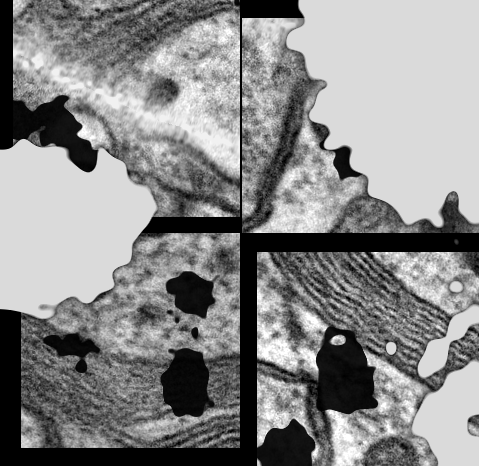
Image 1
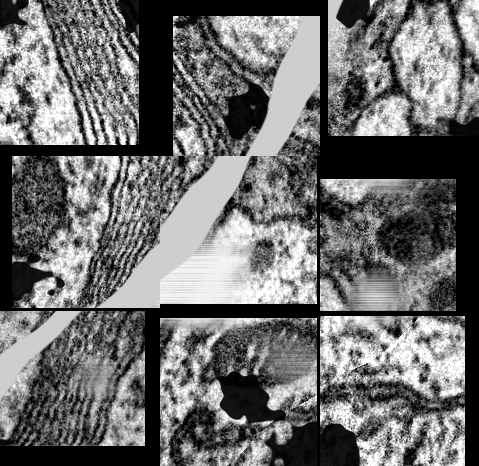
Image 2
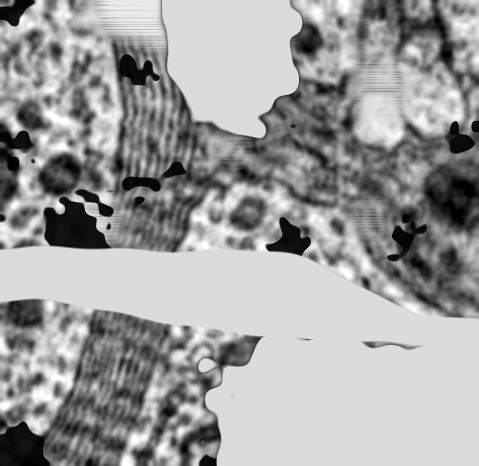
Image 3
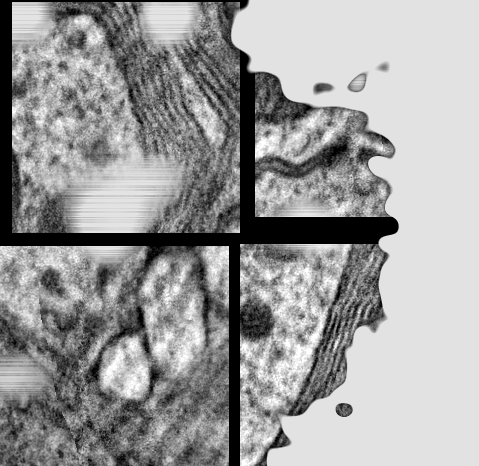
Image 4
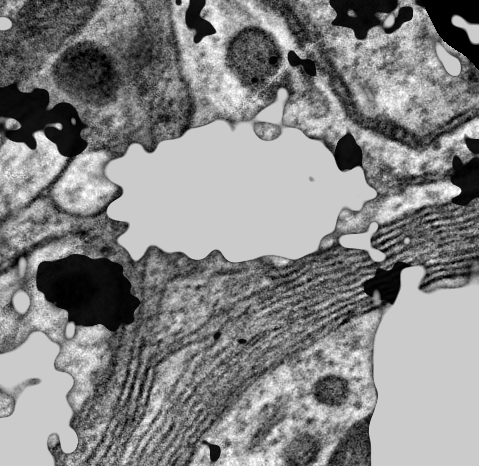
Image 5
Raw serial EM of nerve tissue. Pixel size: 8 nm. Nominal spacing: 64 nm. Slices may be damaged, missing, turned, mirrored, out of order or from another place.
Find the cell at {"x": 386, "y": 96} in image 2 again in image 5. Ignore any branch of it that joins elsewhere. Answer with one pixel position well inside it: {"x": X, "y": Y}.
{"x": 89, "y": 182}

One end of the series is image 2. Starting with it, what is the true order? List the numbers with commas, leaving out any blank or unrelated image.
2, 4, 1, 3, 5

